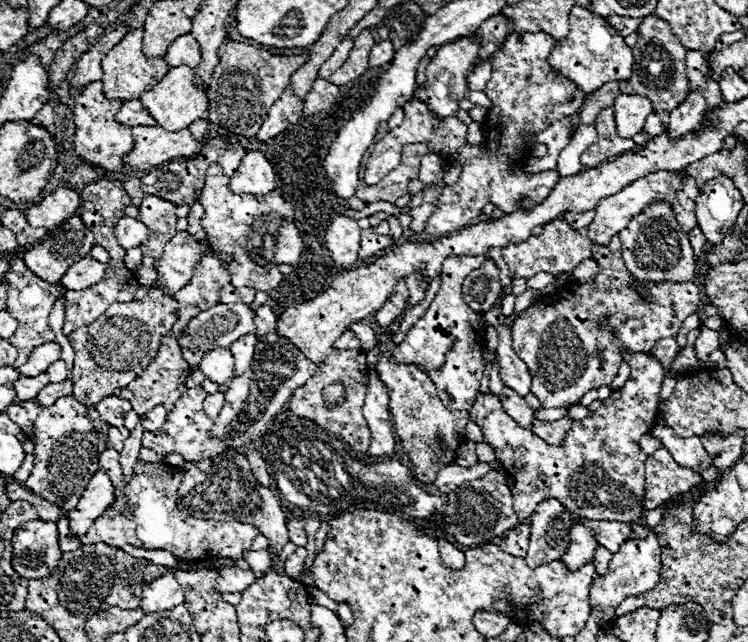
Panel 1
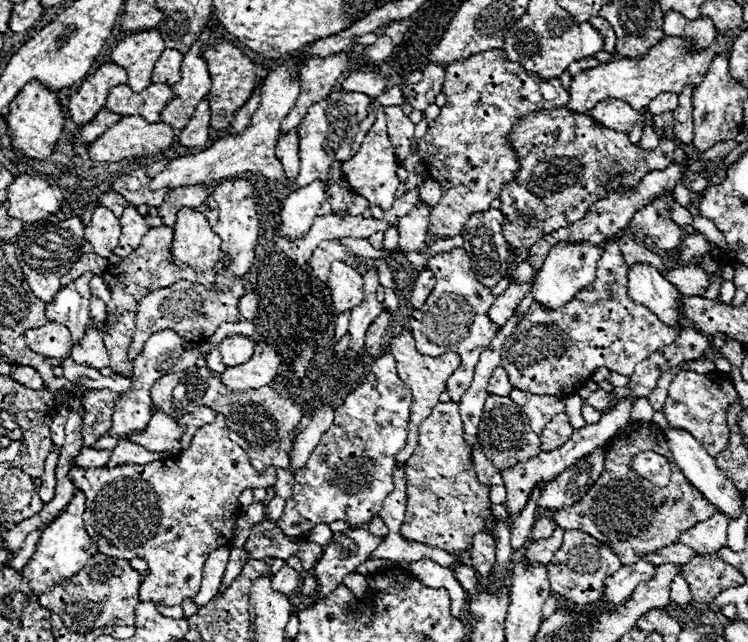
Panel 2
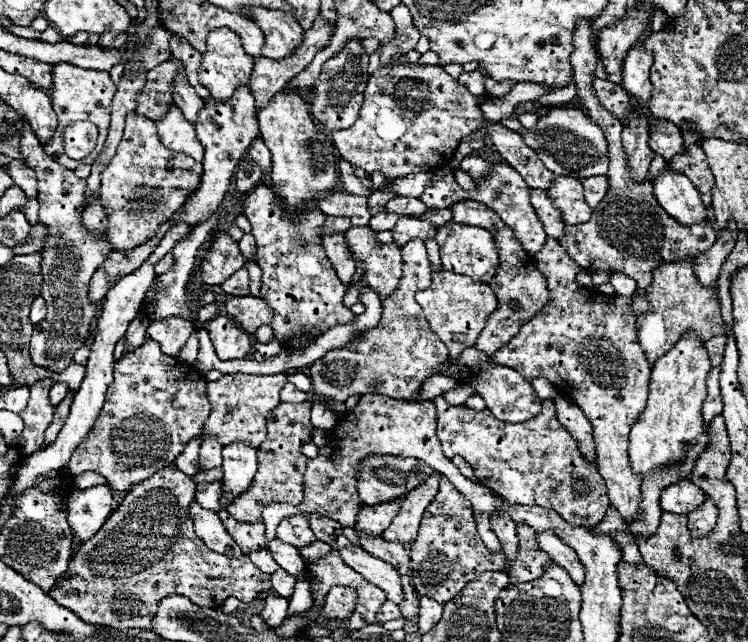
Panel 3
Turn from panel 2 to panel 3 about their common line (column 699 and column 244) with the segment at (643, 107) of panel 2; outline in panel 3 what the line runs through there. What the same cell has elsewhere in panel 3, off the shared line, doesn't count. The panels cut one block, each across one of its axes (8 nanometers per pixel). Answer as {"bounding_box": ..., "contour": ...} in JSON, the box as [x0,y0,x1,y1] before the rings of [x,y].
{"bounding_box":[200,28,254,100],"contour":[[[218,28],[208,34],[206,40],[208,50],[202,54],[202,68],[200,68],[200,84],[204,84],[210,90],[210,96],[214,100],[230,100],[234,90],[242,84],[248,84],[250,74],[252,74],[252,64],[254,60],[244,52],[242,48],[242,38],[228,30],[228,28]]]}

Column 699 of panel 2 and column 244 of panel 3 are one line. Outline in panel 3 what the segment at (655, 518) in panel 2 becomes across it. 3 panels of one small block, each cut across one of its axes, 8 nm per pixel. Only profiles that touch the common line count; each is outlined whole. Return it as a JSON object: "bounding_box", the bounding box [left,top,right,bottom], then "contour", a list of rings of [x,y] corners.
{"bounding_box":[226,402,312,524],"contour":[[[280,402],[274,412],[268,418],[268,436],[264,444],[258,448],[258,472],[254,476],[254,482],[250,488],[242,494],[238,494],[226,510],[238,520],[256,524],[262,518],[262,508],[272,502],[286,502],[286,504],[300,504],[302,502],[302,480],[308,458],[302,454],[302,444],[312,440],[312,422],[310,422],[310,410],[312,402],[304,404],[286,404]]]}

